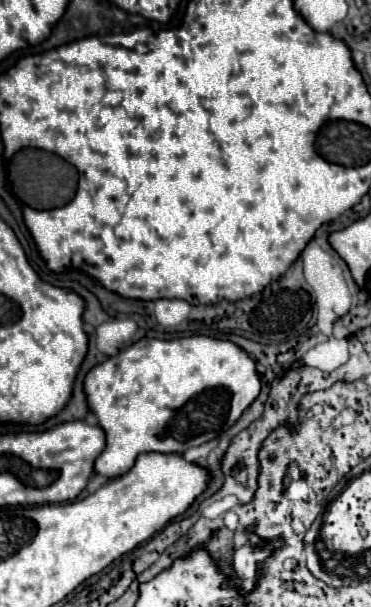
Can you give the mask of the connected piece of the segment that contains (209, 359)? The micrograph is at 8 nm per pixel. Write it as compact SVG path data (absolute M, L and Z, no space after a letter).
M208 336L176 340L142 338L120 354L96 364L84 378L84 392L88 398L88 408L98 418L100 428L106 432L106 448L94 462L94 474L116 478L134 466L138 454L182 454L192 446L218 438L260 394L260 376L254 360L250 360L242 348L228 340Z

